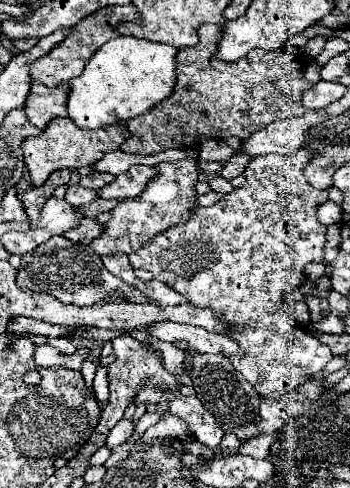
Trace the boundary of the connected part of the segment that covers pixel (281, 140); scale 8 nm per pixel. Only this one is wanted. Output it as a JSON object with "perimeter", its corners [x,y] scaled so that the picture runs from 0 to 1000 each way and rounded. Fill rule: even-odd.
{"perimeter":[[[877,227],[854,240],[826,240],[774,252],[769,260],[723,273],[711,285],[694,289],[694,318],[729,326],[740,318],[820,318],[843,309],[866,293],[866,277],[877,264],[911,256],[923,240],[911,227]]]}

